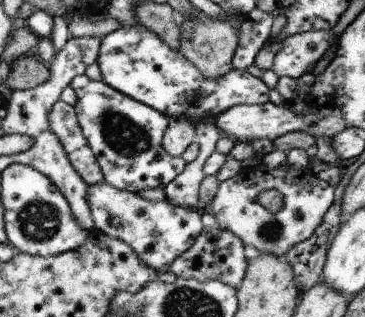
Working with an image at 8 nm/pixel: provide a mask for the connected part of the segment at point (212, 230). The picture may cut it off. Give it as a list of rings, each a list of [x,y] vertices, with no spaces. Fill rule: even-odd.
[[[218,224],[205,226],[194,244],[183,255],[170,261],[167,270],[185,279],[196,279],[200,282],[220,281],[225,285],[236,284],[242,280],[247,265],[243,246],[243,242],[231,233],[231,230],[223,229]]]

